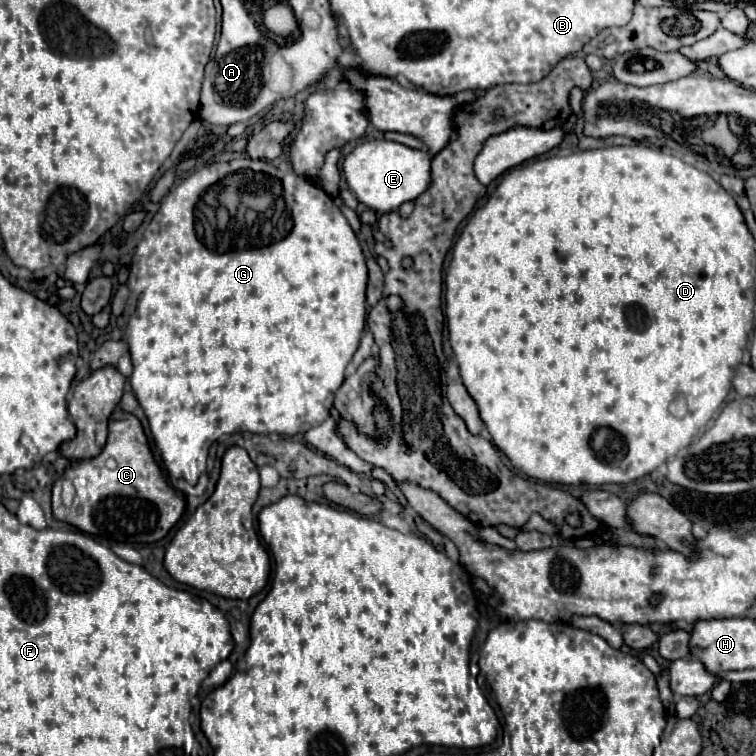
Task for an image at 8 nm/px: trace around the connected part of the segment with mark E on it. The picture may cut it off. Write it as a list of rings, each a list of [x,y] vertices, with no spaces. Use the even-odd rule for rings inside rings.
[[[372,139],[358,145],[344,159],[344,177],[358,197],[360,203],[368,205],[374,211],[390,213],[396,211],[406,201],[416,201],[424,191],[428,191],[428,183],[432,183],[432,153],[406,147],[402,143]]]

